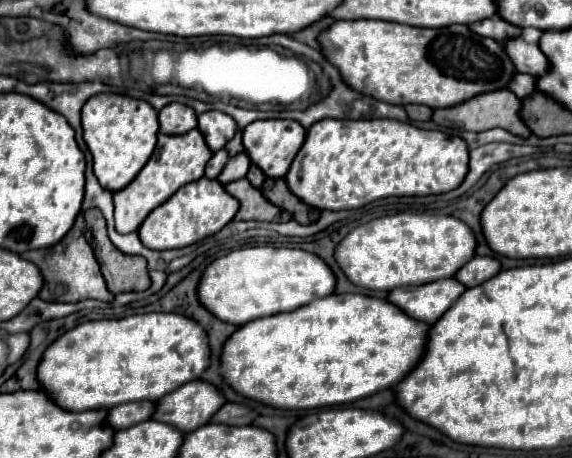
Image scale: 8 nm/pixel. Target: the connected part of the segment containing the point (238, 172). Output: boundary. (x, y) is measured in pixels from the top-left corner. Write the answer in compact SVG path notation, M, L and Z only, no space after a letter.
M246 152L236 154L236 156L232 156L232 158L228 160L228 164L224 166L224 170L220 172L218 182L220 182L222 186L226 186L226 184L230 184L230 182L234 182L234 180L240 180L240 178L246 176L248 168L250 168L250 158L248 158L248 154L246 154Z

